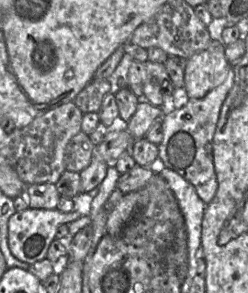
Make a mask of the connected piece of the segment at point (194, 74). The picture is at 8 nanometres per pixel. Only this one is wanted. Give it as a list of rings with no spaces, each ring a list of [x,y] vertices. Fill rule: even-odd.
[[[211,40],[204,50],[188,58],[184,73],[184,88],[189,98],[204,97],[221,83],[230,65],[225,56],[225,45],[220,40]]]

